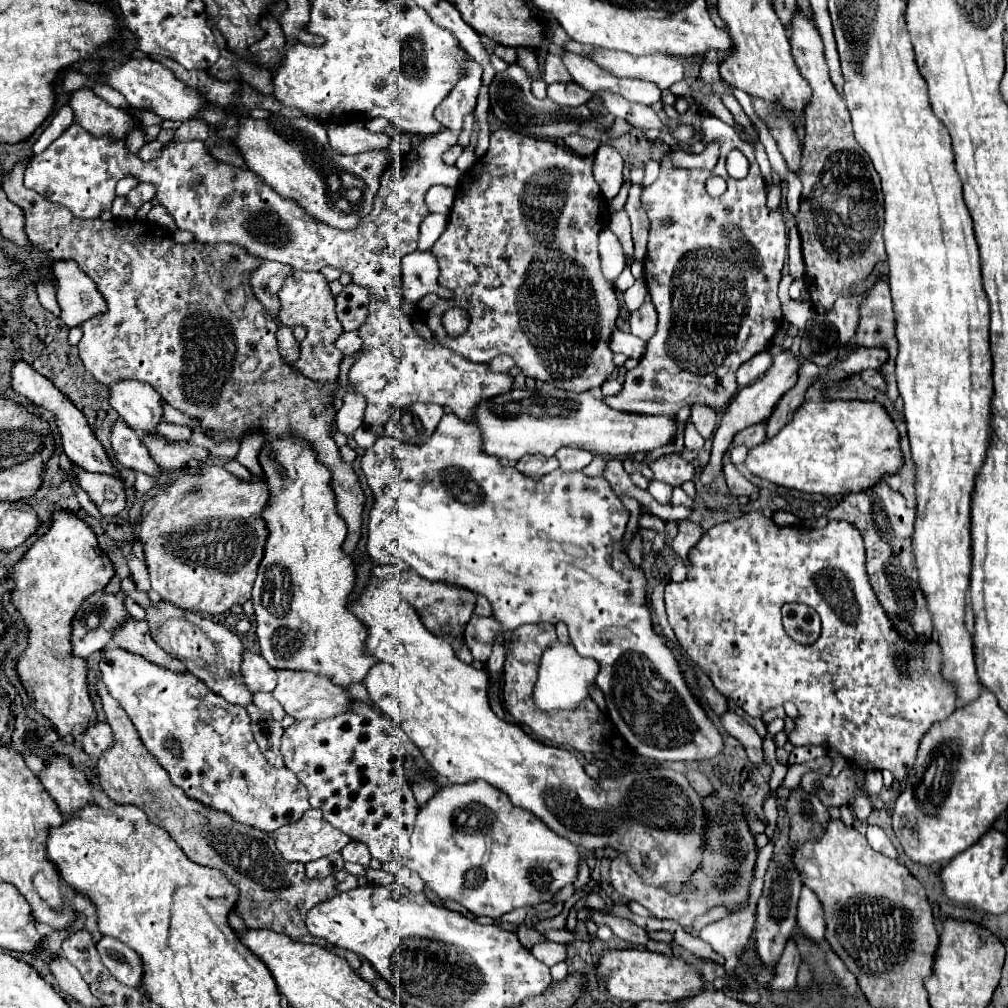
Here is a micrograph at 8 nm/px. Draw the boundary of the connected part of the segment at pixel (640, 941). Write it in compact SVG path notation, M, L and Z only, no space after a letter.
M587 908L590 912L590 919L595 921L597 925L599 923L605 923L613 929L613 933L617 937L621 937L623 941L627 943L637 943L637 945L645 945L647 943L647 931L643 927L637 927L635 923L627 921L627 919L619 919L619 917L609 917L605 913L599 913L599 911Z

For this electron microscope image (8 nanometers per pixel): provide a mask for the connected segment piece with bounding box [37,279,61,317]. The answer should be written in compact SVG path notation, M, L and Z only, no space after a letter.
M43 279L39 285L37 285L37 295L39 295L39 301L55 315L59 317L61 315L61 307L57 303L57 297L55 297L55 287L49 279Z

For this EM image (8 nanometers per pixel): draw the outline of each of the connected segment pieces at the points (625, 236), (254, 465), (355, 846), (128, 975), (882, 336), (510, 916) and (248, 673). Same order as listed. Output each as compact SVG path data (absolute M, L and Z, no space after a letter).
M619 211L615 215L611 215L609 221L609 229L619 237L621 245L623 245L623 253L629 259L633 255L633 241L631 241L631 223L625 211Z
M253 431L253 433L247 433L245 439L241 441L241 449L237 453L237 459L241 465L249 467L249 471L253 475L261 475L263 469L259 465L259 451L261 451L261 443L263 443L263 437L259 437L259 431Z
M351 841L351 843L347 843L347 845L343 847L341 855L343 855L343 859L345 859L345 861L361 863L361 865L365 865L365 867L367 867L367 865L369 865L369 861L371 861L369 847L367 847L365 843L355 843L355 841Z
M103 937L97 943L97 951L113 977L117 977L123 985L141 987L141 977L145 969L141 965L141 957L137 957L133 949L113 937Z
M879 279L861 301L861 321L851 345L857 347L897 347L895 317L889 281Z
M516 908L509 913L506 913L500 918L502 922L516 923L517 925L524 924L526 917L526 908Z
M245 649L243 667L241 667L245 685L251 691L273 691L277 685L277 673L269 667L269 663L261 657Z

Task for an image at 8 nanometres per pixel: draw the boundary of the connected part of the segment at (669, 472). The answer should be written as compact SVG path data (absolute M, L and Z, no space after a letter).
M669 453L669 455L661 455L657 457L651 465L653 477L661 483L669 483L671 487L681 487L687 481L693 481L695 477L695 467L691 461L683 459L677 453Z

